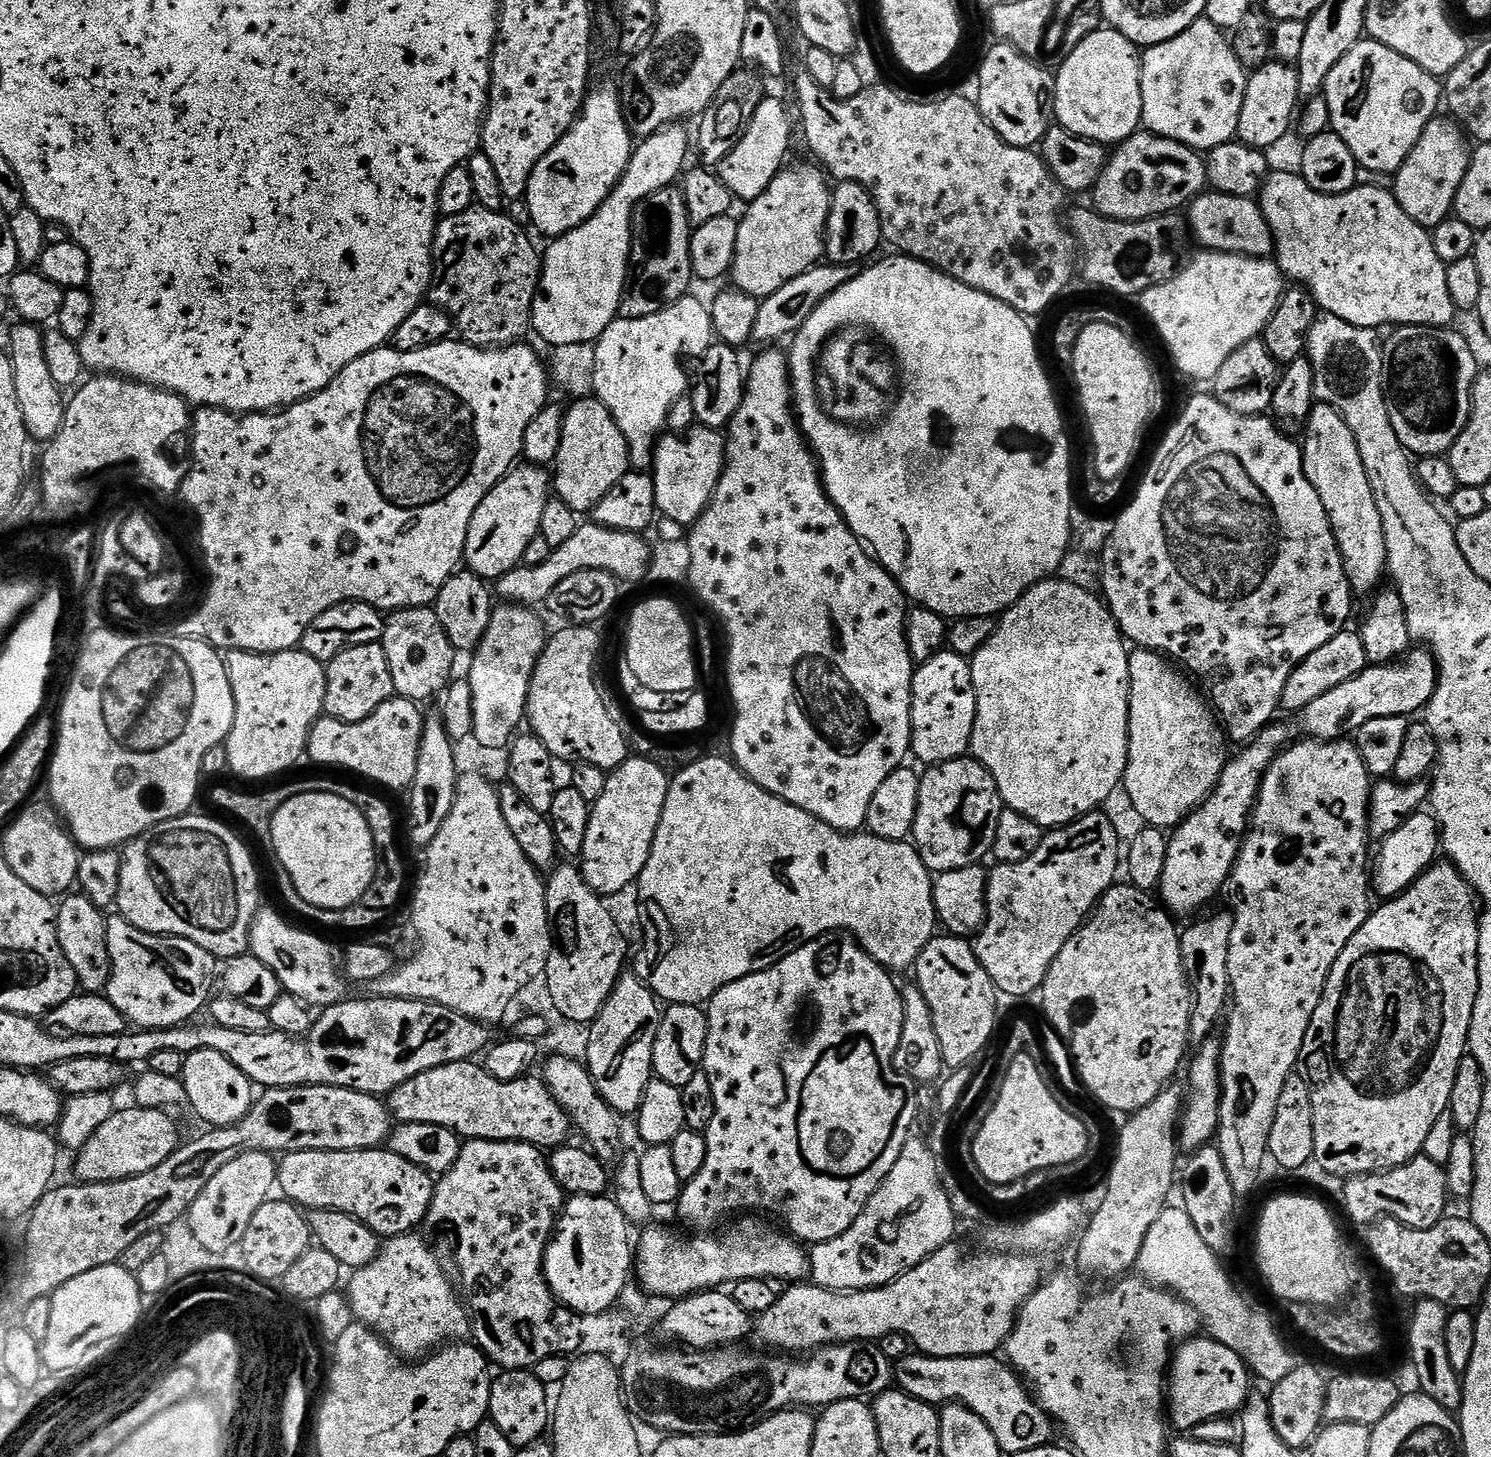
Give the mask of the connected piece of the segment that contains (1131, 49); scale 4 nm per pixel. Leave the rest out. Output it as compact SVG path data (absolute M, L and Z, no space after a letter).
M1101 26L1095 32L1091 32L1074 51L1067 53L1063 59L1064 65L1061 66L1060 72L1055 73L1054 89L1054 116L1055 119L1060 119L1057 120L1059 127L1073 132L1083 140L1091 140L1105 146L1115 146L1121 140L1129 140L1141 127L1144 118L1140 85L1141 49L1116 29Z

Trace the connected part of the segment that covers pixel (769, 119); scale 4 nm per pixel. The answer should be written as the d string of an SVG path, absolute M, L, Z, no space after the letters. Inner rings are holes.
M766 98L758 106L754 118L744 129L740 141L726 154L726 158L718 165L720 181L732 191L737 201L751 202L757 200L774 182L774 178L785 167L784 159L788 156L788 143L792 140L794 120L788 117L784 104L780 100Z

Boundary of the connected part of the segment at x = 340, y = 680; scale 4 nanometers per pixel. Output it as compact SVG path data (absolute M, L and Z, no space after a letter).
M383 643L367 644L366 646L350 646L350 650L342 650L326 665L326 698L324 699L323 715L341 720L342 722L362 722L362 718L370 718L382 702L391 700L396 695L394 677L390 674L390 662L386 662L386 650Z

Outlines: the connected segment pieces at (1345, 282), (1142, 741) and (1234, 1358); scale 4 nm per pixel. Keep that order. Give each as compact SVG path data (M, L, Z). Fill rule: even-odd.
M1272 170L1258 193L1258 203L1272 231L1274 259L1281 273L1311 294L1321 313L1342 318L1342 322L1350 322L1359 328L1377 330L1383 329L1383 324L1446 328L1458 316L1446 290L1448 265L1434 254L1429 229L1406 214L1392 190L1362 185L1351 188L1346 194L1327 196L1314 190L1295 171Z
M1136 648L1128 657L1128 665L1130 714L1128 761L1123 786L1126 793L1130 794L1135 808L1142 814L1145 825L1172 830L1214 790L1225 764L1230 759L1226 733L1218 723L1209 701L1199 691L1196 693L1192 689L1193 681L1171 659L1165 658L1159 652L1151 652L1148 648Z
M1204 1334L1183 1341L1175 1349L1170 1361L1170 1395L1166 1400L1166 1412L1171 1427L1180 1431L1177 1433L1188 1434L1202 1426L1202 1422L1228 1418L1239 1413L1254 1391L1252 1382L1254 1376L1248 1361L1229 1346Z

